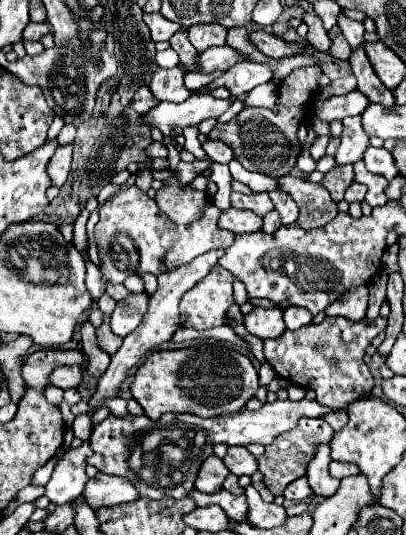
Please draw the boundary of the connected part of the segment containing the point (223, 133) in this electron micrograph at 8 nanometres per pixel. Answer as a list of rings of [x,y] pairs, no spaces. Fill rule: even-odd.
[[[318,65],[312,67],[300,67],[292,71],[280,85],[280,97],[276,103],[276,111],[270,109],[242,109],[234,121],[230,123],[218,123],[208,139],[216,139],[232,147],[236,159],[242,163],[248,171],[258,171],[268,177],[284,177],[290,173],[290,169],[296,165],[296,157],[302,151],[300,139],[298,139],[298,127],[306,121],[304,119],[304,107],[312,105],[314,91],[318,89],[318,77],[322,75],[322,69]]]

